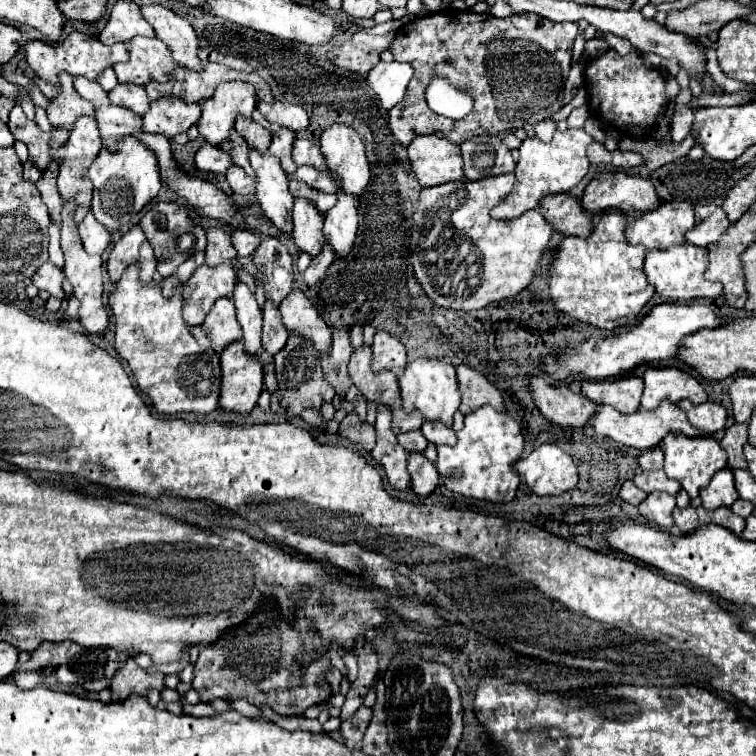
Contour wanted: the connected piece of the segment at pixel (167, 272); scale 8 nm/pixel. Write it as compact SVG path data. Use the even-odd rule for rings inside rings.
M157 202L153 208L149 208L145 212L145 216L141 218L139 226L143 228L147 240L151 242L153 250L155 250L155 258L157 258L157 272L161 278L167 278L171 276L177 266L181 262L185 262L191 254L199 252L199 250L205 250L205 230L201 228L201 224L197 220L191 218L189 210L185 206L179 206L177 202ZM183 234L193 234L193 244L189 250L181 250L179 248L179 240Z

